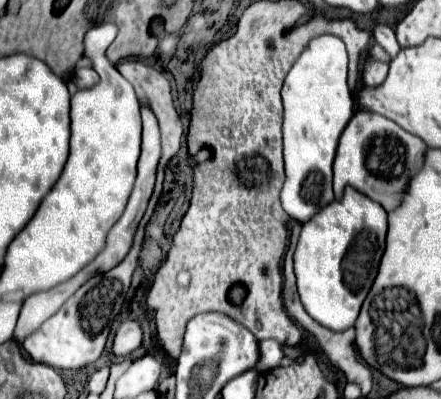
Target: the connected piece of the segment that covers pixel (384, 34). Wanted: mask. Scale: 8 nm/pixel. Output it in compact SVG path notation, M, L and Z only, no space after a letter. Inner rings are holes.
M379 23L379 25L375 25L373 27L373 37L375 37L375 41L379 43L379 45L383 45L383 49L387 49L387 53L391 55L391 57L395 57L397 53L399 53L399 43L397 43L397 39L395 39L395 33L393 33L393 29L389 27L389 25L383 25L383 23Z

